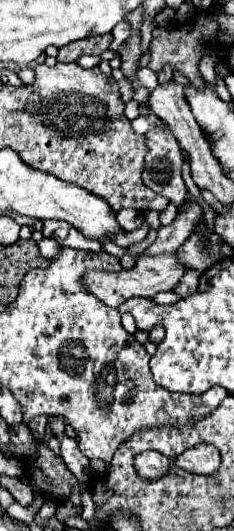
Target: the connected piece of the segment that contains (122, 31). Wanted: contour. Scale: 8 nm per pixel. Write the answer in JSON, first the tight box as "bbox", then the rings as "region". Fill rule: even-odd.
{"bbox":[109,21,133,51],"region":[[[121,21],[111,33],[113,33],[113,45],[109,49],[115,51],[115,47],[119,47],[123,41],[127,41],[127,37],[131,37],[133,29],[131,29],[131,25],[127,21]]]}

